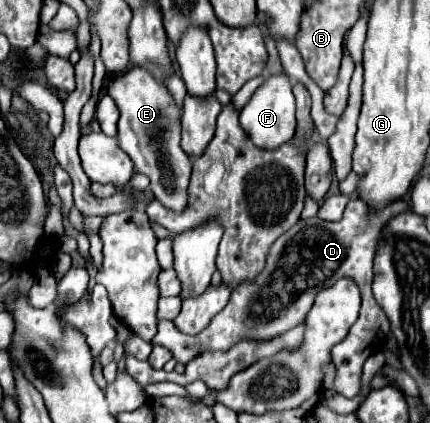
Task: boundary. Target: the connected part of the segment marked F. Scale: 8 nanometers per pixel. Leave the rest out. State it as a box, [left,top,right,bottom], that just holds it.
[239,73,295,149]

